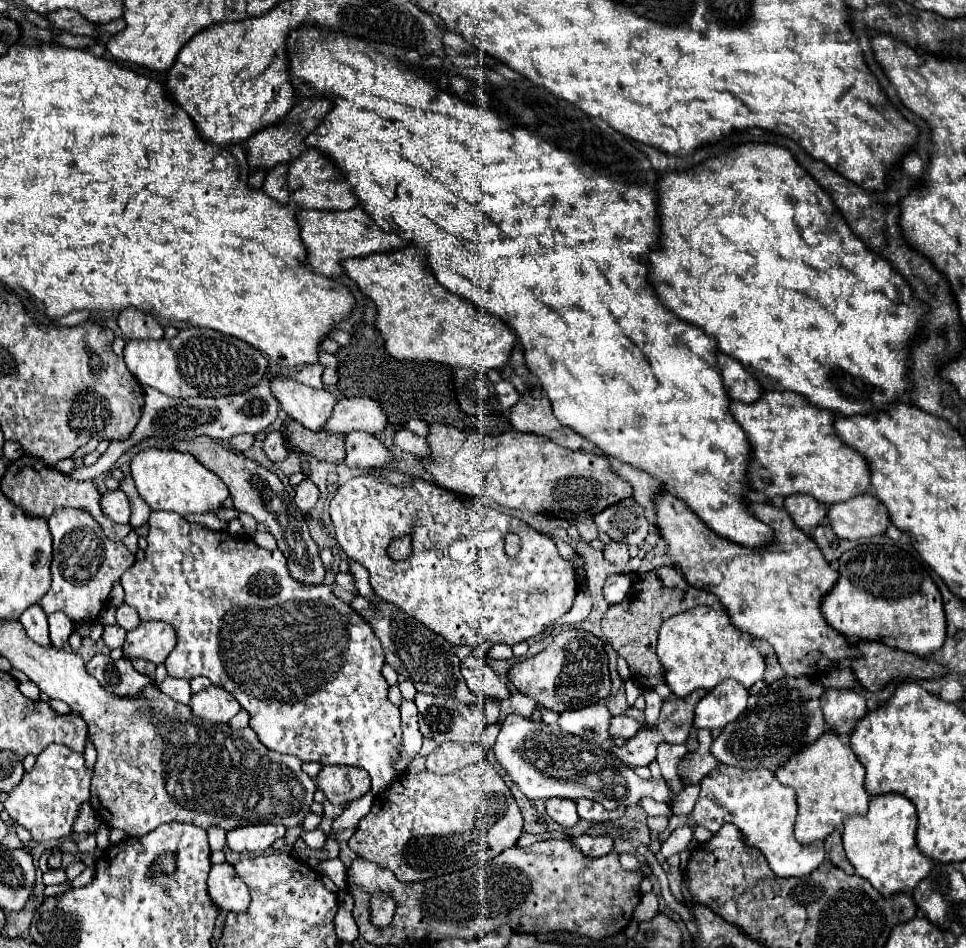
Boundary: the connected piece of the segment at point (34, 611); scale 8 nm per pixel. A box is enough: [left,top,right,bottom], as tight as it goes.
[21,606,53,648]

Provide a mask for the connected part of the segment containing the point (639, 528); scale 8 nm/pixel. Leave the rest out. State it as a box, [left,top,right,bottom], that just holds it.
[593,498,649,546]

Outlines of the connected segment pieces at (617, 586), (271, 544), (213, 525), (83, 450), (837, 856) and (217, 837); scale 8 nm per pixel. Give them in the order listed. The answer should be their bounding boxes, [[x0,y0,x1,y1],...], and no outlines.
[[603,574,631,604],[253,528,277,550],[187,514,227,530],[73,438,104,467],[825,832,855,874],[207,826,227,852]]

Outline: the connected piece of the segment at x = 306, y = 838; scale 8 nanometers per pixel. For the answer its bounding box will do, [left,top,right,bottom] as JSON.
[301,828,325,848]

